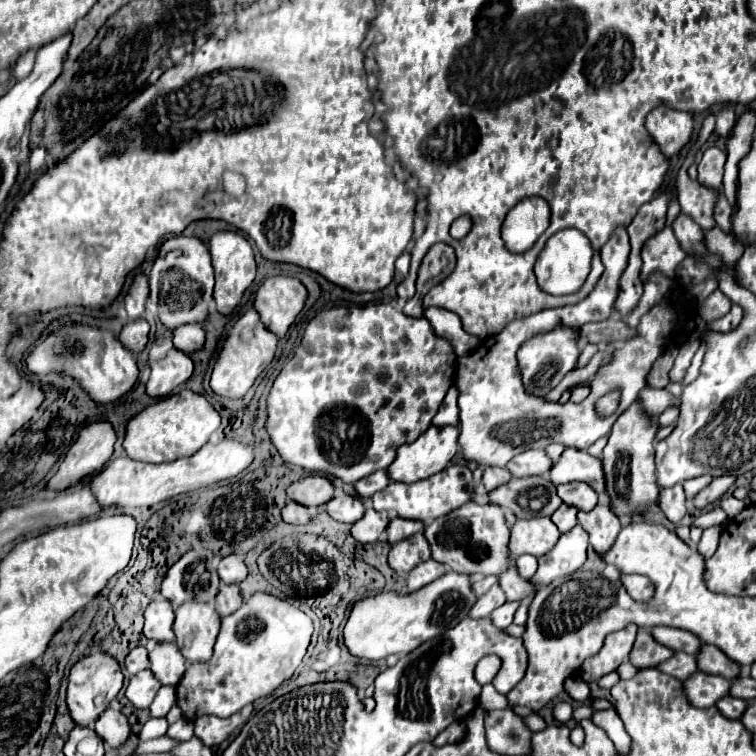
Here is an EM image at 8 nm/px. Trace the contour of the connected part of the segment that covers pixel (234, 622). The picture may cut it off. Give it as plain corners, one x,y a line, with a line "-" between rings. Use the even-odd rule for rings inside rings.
255,593
251,595
235,613
227,615
221,623
221,631
209,661
195,661
187,667
185,675
177,685
177,705
183,709
187,719
197,719
203,715
217,715
229,717
237,713
241,707
273,693
283,681
291,679
295,669
301,665
307,647
311,643
314,627
309,615
301,609
293,607
291,603
269,595
269,593

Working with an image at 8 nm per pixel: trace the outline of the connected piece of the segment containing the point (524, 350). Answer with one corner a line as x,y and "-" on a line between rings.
559,327
555,331
537,335
521,345
517,351
517,365
521,371
521,379
525,385
525,391
533,397
545,397
577,363
579,349
577,349
577,329

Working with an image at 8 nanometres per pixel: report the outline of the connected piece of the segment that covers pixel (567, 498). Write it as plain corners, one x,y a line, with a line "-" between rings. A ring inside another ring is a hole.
565,483
565,485
557,485
557,493
561,495
561,499
569,505
579,507
581,511
589,511
597,505
599,495
593,491
591,485
587,483

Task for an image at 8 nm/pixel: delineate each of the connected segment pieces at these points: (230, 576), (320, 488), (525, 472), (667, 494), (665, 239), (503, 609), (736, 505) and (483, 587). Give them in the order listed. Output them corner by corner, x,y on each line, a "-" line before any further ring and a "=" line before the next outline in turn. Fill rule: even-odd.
227,555
219,563
219,577
225,583
241,583
247,577
247,565
237,555
=
309,475
295,481
287,495
305,507
319,507
333,497
333,483
323,475
=
531,449
531,451
519,453
517,457
513,457
513,461
509,461
507,469
515,477
531,477
531,475
549,473
551,465
553,465
553,461
545,455
543,449
=
675,485
671,489
661,489
661,493
659,493
659,507
667,515
669,521
679,523
683,519
683,515
687,513
683,485
=
663,227
655,237
645,241
641,257
643,257
641,279
645,279
653,271
661,271
667,277
675,277
675,269
685,259
685,251
675,239
673,229
=
511,601
511,603
505,603
501,607
497,607
489,617
493,621
493,625
497,625
499,629
505,629
513,623
513,615
517,611
517,607
521,605
521,601
=
727,495
727,497
723,497
721,499
721,509
729,515
729,517
735,517
737,513
741,513
741,509
745,509
745,501
739,501
739,499
735,499
733,495
=
494,575
486,576
473,582
473,591
477,596
485,594
494,584
498,582
498,577

